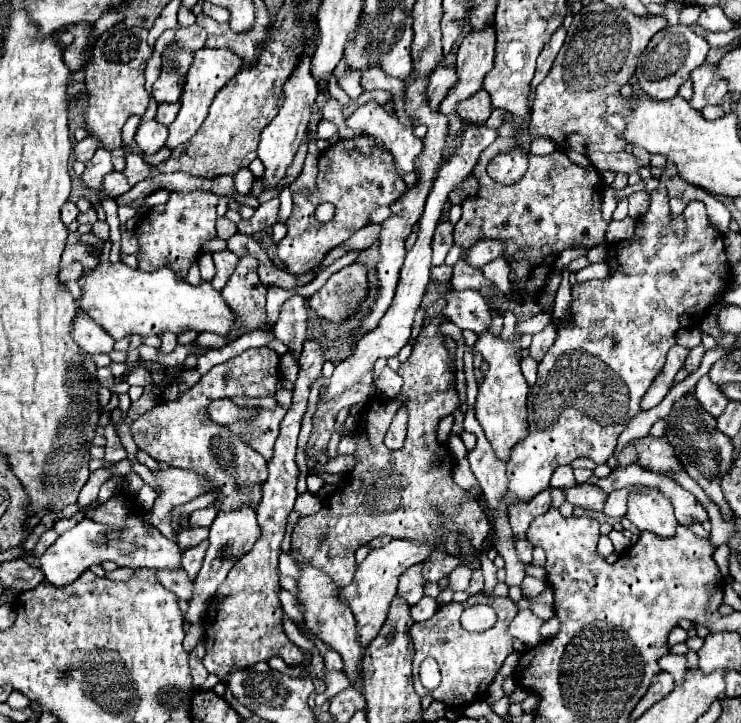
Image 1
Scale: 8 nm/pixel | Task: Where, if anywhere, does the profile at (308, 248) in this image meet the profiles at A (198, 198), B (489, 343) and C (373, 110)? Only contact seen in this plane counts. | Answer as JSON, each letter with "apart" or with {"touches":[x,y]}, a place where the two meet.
{"A":"apart","B":"apart","C":{"touches":[391,155]}}

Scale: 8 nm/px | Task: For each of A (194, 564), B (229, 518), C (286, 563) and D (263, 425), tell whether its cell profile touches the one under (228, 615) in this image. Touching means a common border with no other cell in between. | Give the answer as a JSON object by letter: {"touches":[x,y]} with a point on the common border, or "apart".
{"A":"apart","B":{"touches":[235,563]},"C":{"touches":[278,563]},"D":{"touches":[277,436]}}

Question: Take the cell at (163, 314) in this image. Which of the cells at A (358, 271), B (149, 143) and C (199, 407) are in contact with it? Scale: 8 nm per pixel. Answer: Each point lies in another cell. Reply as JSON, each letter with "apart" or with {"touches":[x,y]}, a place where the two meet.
{"A":"apart","B":"apart","C":"apart"}

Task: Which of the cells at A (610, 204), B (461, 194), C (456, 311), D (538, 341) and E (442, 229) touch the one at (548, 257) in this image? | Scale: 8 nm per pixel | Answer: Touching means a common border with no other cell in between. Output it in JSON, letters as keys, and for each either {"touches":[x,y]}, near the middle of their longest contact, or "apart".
{"A":{"touches":[601,206]},"B":{"touches":[477,189]},"C":{"touches":[471,288]},"D":"apart","E":{"touches":[452,234]}}

